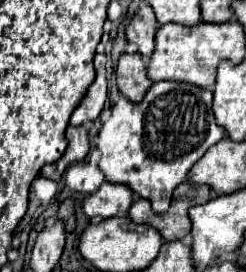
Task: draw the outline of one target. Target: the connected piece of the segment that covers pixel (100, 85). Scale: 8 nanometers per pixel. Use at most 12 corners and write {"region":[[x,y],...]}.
{"region":[[106,55],[94,57],[96,81],[74,109],[70,125],[98,119],[106,103]]}

